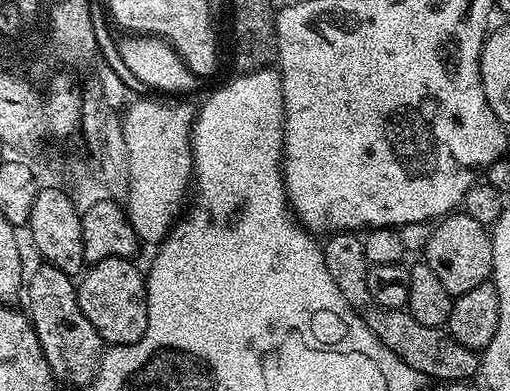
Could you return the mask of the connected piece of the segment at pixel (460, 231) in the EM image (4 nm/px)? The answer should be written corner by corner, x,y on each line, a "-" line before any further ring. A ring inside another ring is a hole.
452,211
432,228
421,257
452,298
465,295
465,291
473,291
473,287
491,280
493,247
488,226
477,223
467,213

